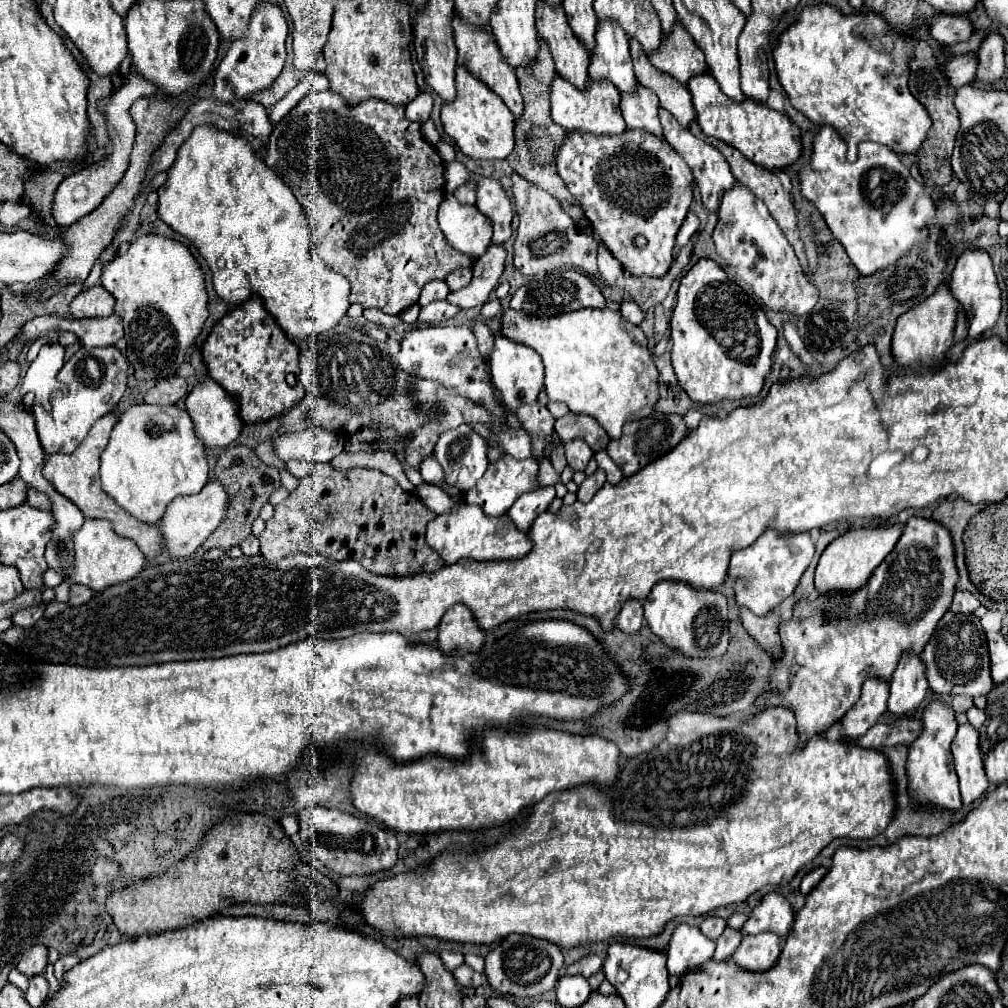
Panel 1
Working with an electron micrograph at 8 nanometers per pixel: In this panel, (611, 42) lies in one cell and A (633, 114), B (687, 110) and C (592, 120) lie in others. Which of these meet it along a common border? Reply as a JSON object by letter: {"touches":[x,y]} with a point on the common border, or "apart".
{"A":{"touches":[630,93]},"B":{"touches":[632,63]},"C":{"touches":[607,81]}}

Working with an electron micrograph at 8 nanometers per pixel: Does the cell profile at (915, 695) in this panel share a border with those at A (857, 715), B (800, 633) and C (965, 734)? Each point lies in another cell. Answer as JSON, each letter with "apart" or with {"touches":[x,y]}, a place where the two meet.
{"A":{"touches":[888,697]},"B":{"touches":[898,661]},"C":"apart"}

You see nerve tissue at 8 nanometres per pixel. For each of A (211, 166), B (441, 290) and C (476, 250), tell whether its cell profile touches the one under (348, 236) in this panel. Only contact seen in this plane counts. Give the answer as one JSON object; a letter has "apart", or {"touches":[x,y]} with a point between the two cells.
{"A":{"touches":[285,184]},"B":{"touches":[426,283]},"C":{"touches":[445,236]}}

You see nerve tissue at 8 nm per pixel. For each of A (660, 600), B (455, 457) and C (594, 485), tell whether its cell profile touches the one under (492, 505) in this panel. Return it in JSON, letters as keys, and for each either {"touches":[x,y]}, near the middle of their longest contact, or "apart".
{"A":"apart","B":{"touches":[477,480]},"C":"apart"}

